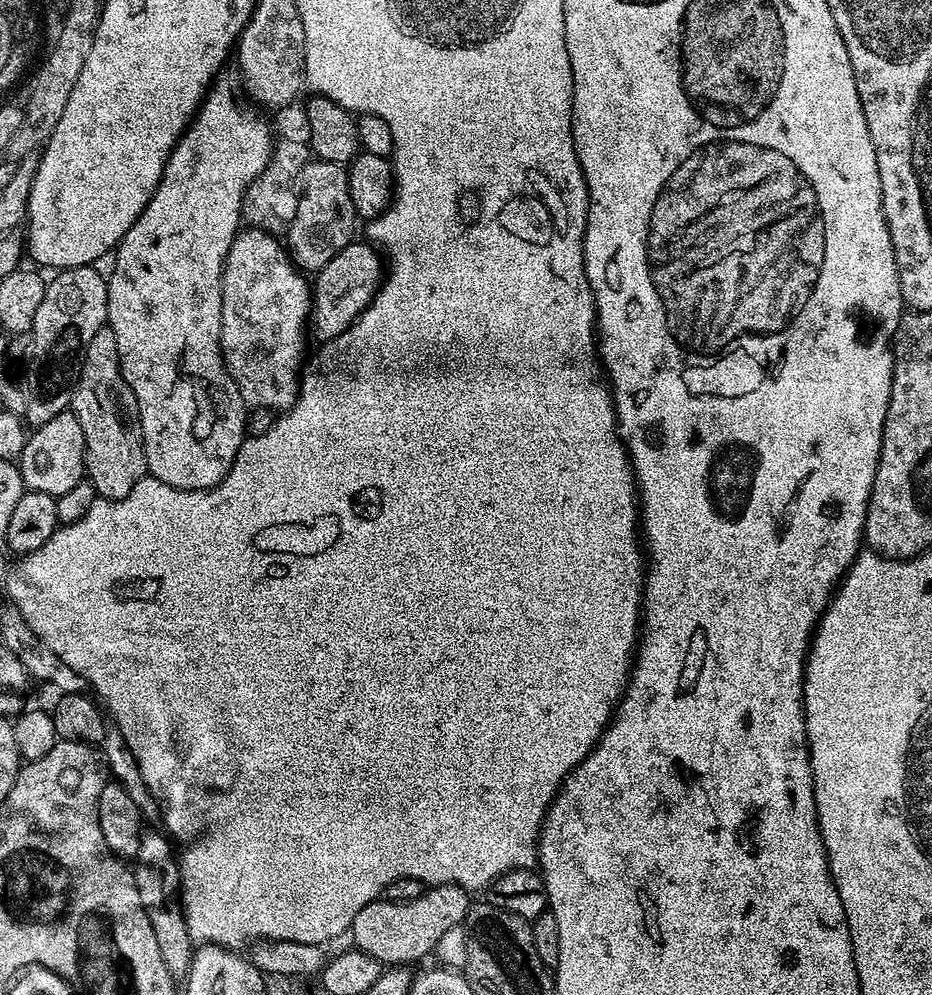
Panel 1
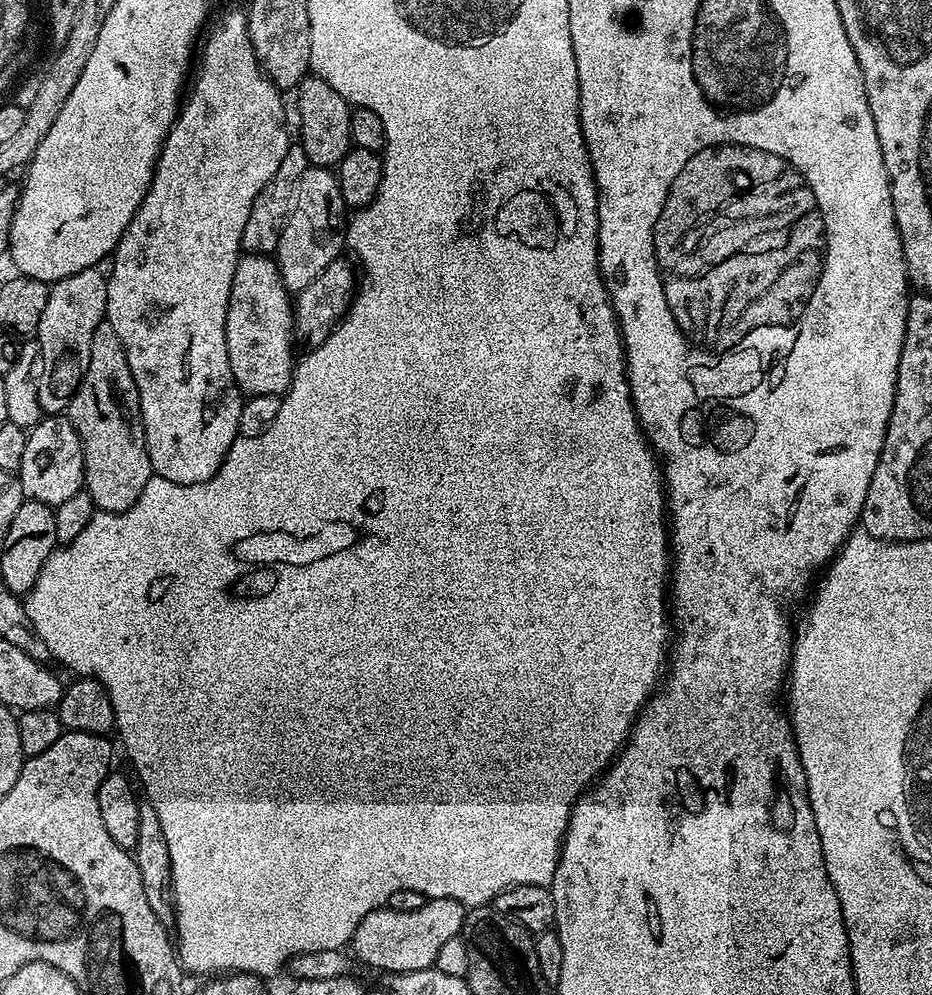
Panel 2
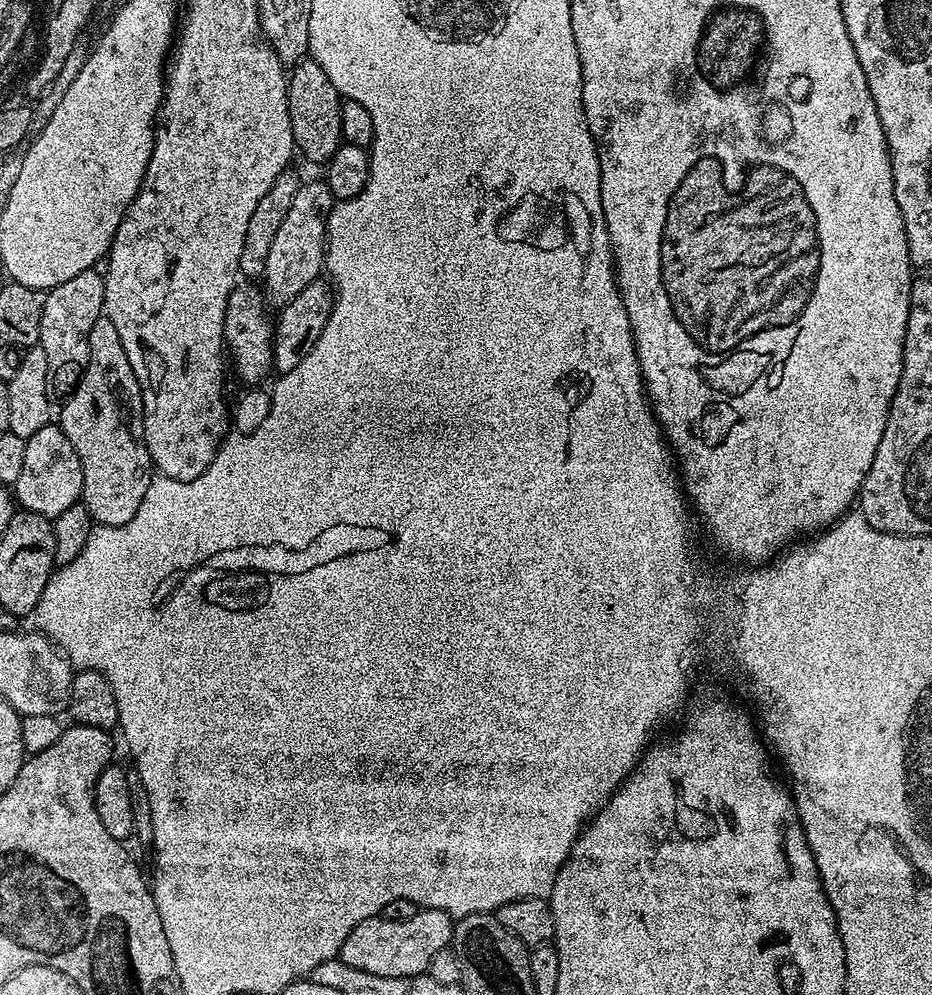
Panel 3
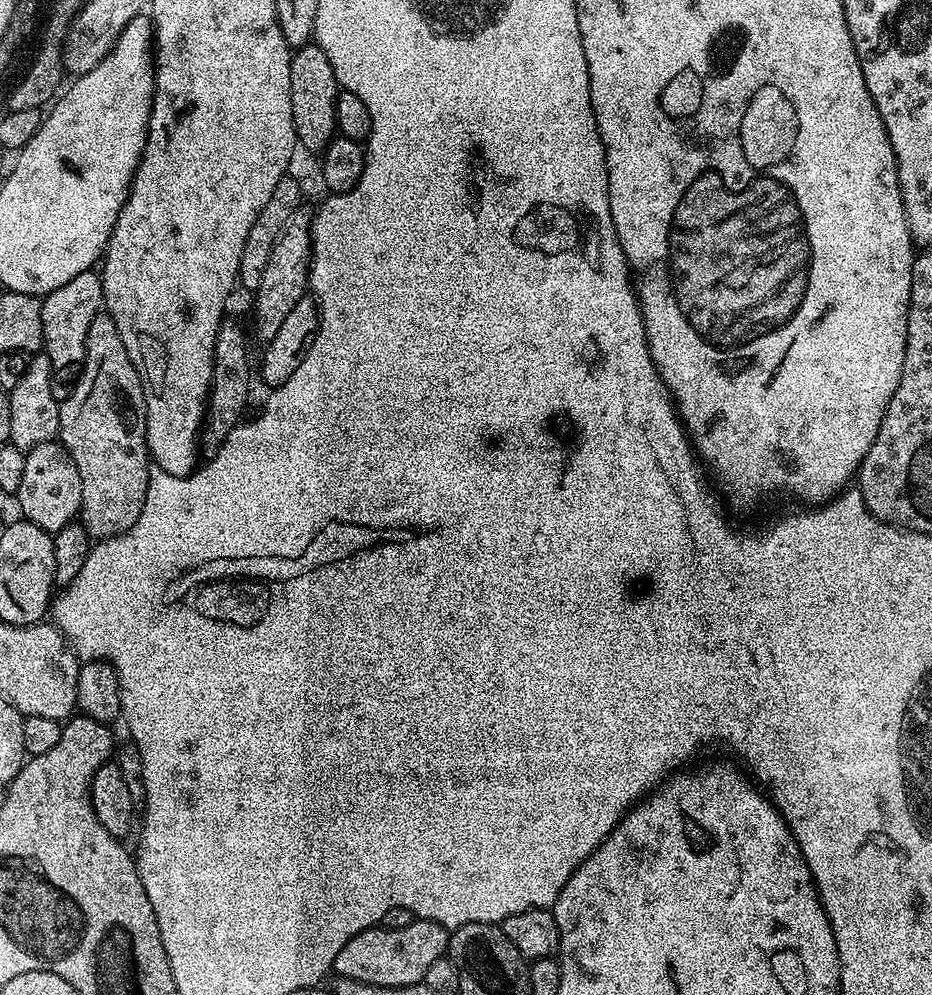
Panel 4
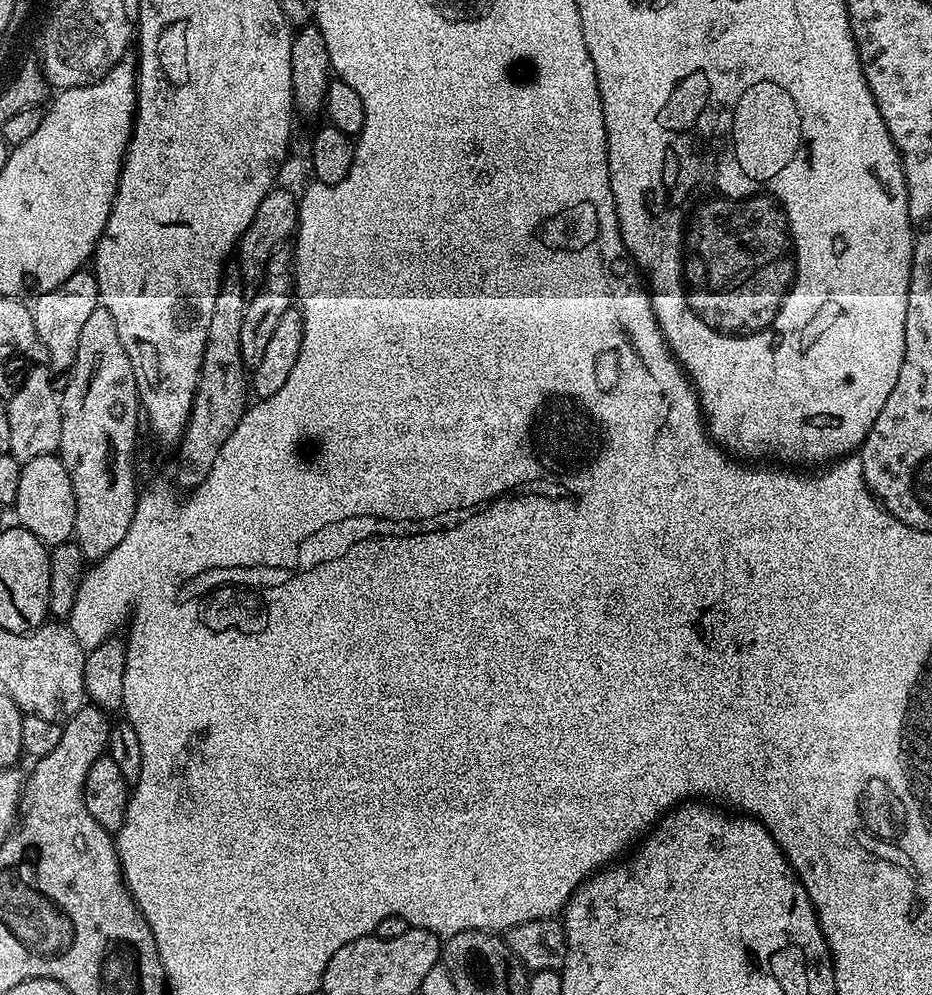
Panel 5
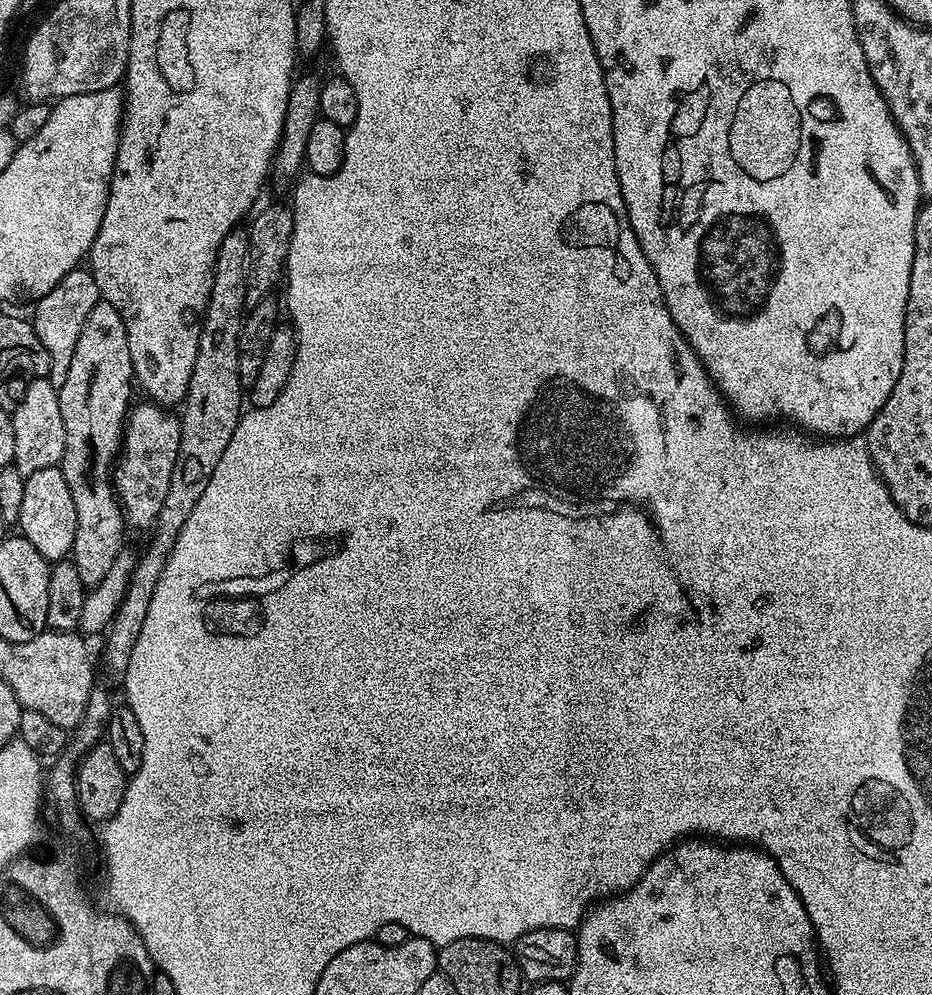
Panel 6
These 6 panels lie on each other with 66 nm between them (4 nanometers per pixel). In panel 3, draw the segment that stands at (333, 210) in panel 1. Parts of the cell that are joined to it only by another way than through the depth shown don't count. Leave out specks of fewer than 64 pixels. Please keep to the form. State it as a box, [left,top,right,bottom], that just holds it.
[262,178,334,306]

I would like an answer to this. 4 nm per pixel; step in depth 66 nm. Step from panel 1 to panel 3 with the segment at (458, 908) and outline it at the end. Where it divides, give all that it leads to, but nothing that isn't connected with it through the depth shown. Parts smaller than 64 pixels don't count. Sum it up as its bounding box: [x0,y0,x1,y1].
[339,908,454,978]

